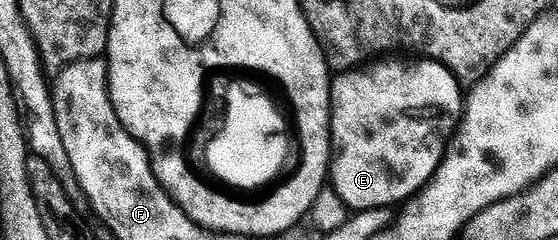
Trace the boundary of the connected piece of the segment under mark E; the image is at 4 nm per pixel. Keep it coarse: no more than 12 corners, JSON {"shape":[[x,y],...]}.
{"shape":[[425,57],[331,83],[329,182],[355,212],[418,194],[465,94]]}

